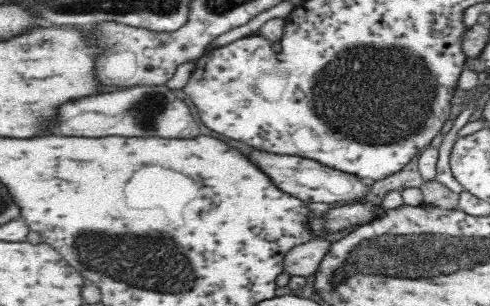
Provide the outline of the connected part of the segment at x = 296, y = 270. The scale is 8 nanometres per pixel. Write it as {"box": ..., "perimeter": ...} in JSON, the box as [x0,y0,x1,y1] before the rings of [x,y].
{"box":[285,240,331,280],"perimeter":[[[311,240],[307,244],[295,246],[285,256],[285,272],[289,276],[303,276],[311,280],[317,274],[319,264],[325,258],[329,248],[331,248],[331,242],[327,240]]]}

